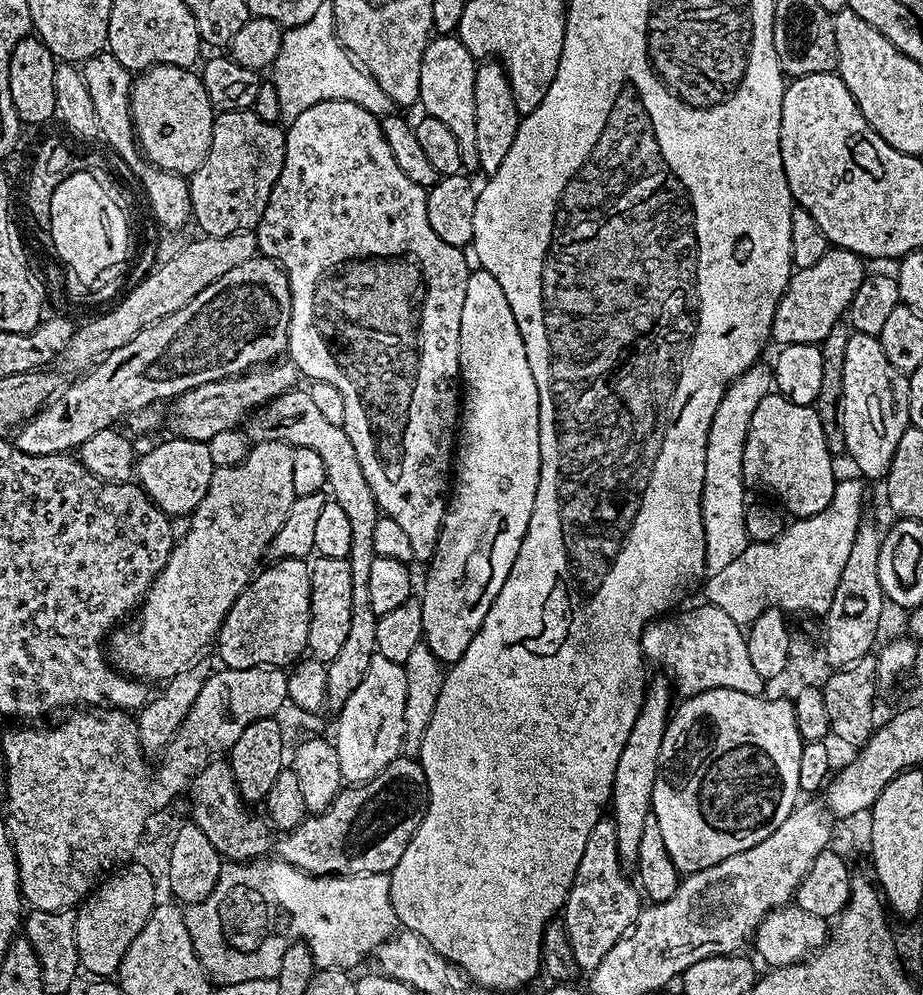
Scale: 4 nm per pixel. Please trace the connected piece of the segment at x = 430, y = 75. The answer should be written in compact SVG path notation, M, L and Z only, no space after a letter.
M440 34L429 39L426 50L422 54L419 107L424 107L423 111L427 115L438 118L438 122L443 122L454 133L454 139L458 142L458 151L462 153L464 168L468 170L470 168L476 170L480 167L478 160L478 118L474 115L474 82L476 81L477 67L477 57L472 56L470 50L466 50L466 46L462 46L460 37L455 34Z

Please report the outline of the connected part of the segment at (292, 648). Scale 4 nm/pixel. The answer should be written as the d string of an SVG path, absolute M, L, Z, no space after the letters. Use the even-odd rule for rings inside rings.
M277 560L276 568L265 567L253 575L240 597L224 615L224 621L214 641L220 651L220 664L226 668L282 668L296 664L308 652L310 634L310 564L303 560Z

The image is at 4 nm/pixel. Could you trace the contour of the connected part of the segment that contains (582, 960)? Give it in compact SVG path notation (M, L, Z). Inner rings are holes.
M601 818L586 838L582 862L578 862L576 877L562 909L564 929L574 950L574 962L581 970L593 970L606 958L614 942L622 938L640 917L642 892L628 881L625 865L620 863L618 834L614 834L611 819Z

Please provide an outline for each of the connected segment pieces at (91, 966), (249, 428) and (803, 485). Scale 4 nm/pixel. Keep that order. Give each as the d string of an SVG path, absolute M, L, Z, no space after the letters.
M129 862L104 877L75 909L74 934L78 942L81 969L96 978L112 978L120 971L120 963L130 950L130 942L142 934L142 926L156 909L156 880L144 864Z
M293 390L274 398L263 410L257 410L244 421L242 431L249 436L249 441L283 440L293 448L315 450L322 457L322 466L326 466L327 491L342 506L350 522L350 574L354 578L354 598L350 601L350 631L346 642L334 659L327 661L328 697L327 707L339 710L344 707L346 698L358 690L358 682L366 678L370 662L378 654L376 639L378 626L374 610L370 610L370 590L366 587L370 579L370 562L374 562L374 526L382 519L382 513L376 506L376 499L362 474L358 464L358 454L354 452L354 442L346 434L343 426L329 422L317 409L306 390Z
M770 394L758 402L742 454L742 474L749 489L757 488L773 496L768 498L789 517L813 516L826 510L834 498L838 475L832 464L834 458L826 446L826 434L815 407L795 404L779 394Z

